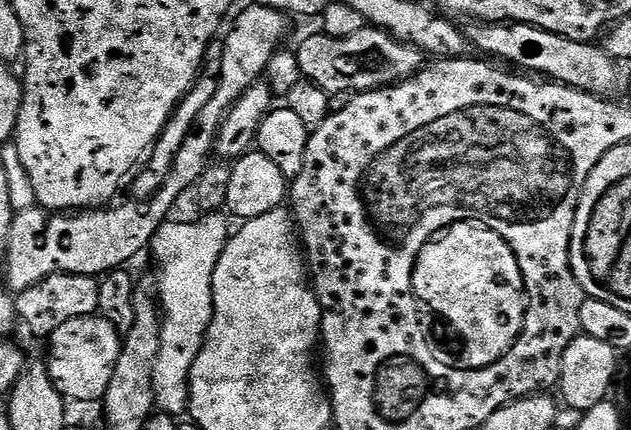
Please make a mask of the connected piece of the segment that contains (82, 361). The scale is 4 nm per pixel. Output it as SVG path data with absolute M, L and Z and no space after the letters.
M100 315L80 317L63 323L63 327L50 333L47 338L47 364L51 383L55 383L62 397L70 402L100 402L111 383L111 377L115 375L115 363L119 363L122 340L122 334L117 333L115 327Z

